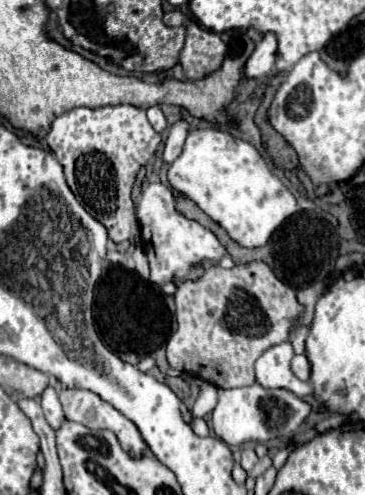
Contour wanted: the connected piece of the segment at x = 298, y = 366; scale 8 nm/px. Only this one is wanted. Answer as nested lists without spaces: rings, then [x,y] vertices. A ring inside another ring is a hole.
[[[295,355],[291,359],[291,371],[297,379],[307,381],[309,379],[309,361],[307,361],[307,357],[305,355]]]

